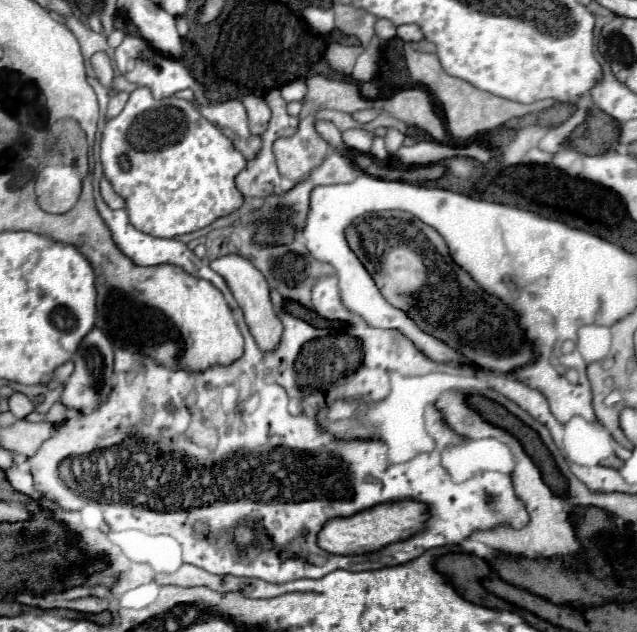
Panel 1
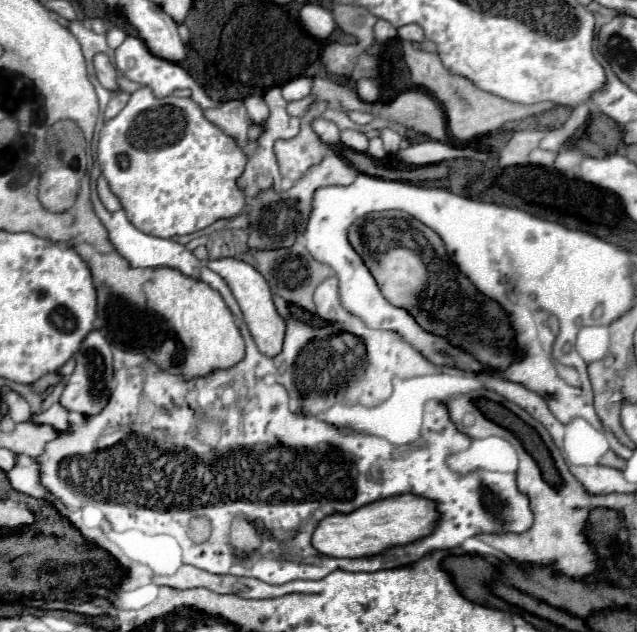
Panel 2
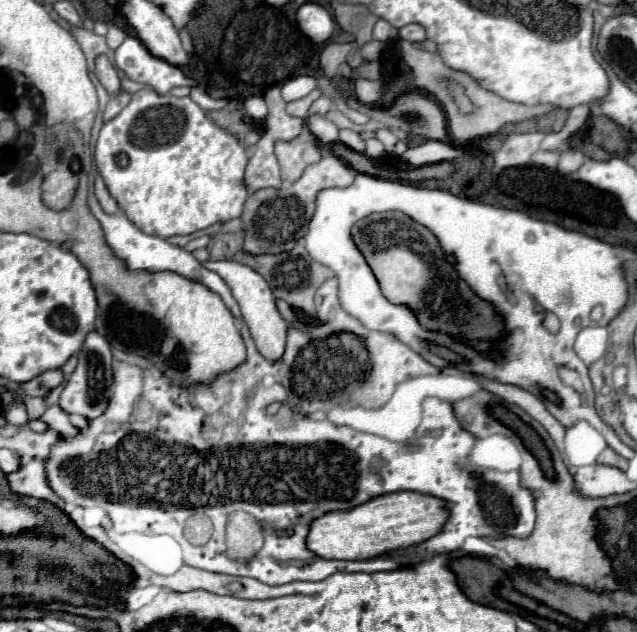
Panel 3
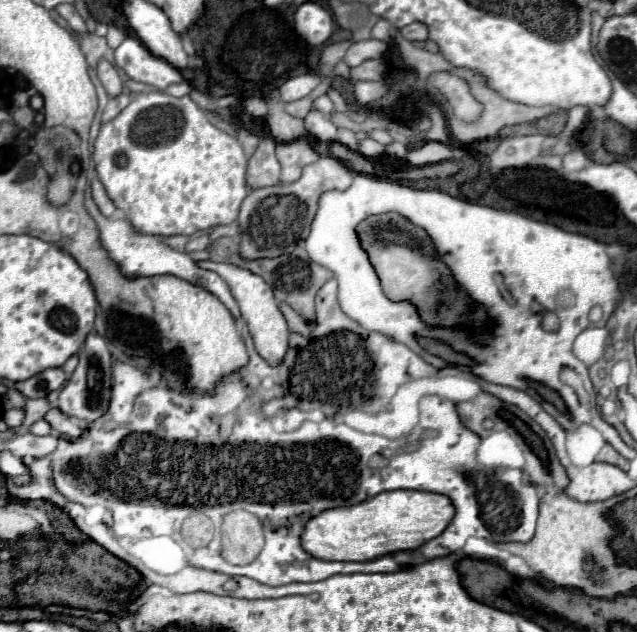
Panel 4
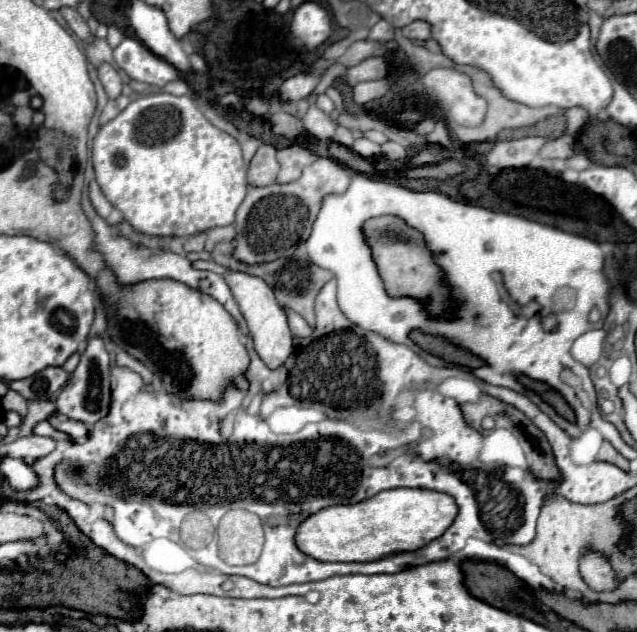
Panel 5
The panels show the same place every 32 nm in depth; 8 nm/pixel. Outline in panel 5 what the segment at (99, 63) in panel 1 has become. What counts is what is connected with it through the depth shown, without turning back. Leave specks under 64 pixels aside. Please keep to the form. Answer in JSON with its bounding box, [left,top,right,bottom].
[98,64,122,98]

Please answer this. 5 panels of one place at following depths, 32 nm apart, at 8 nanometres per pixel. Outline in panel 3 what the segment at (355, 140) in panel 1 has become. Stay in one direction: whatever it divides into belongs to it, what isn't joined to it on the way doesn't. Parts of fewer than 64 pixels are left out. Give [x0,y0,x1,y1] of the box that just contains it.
[340,130,364,152]

